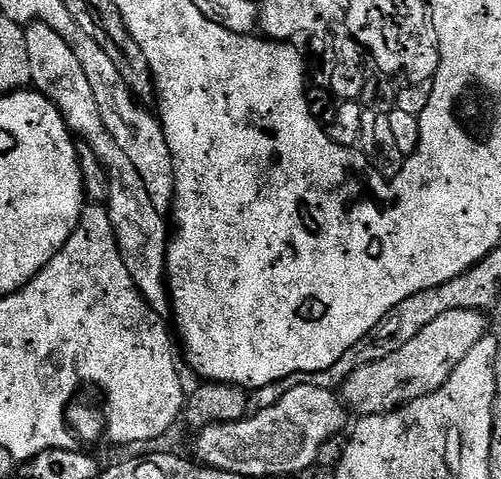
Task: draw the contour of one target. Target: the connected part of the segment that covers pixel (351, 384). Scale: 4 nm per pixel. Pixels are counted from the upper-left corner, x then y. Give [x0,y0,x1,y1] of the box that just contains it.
[340,310,484,416]

